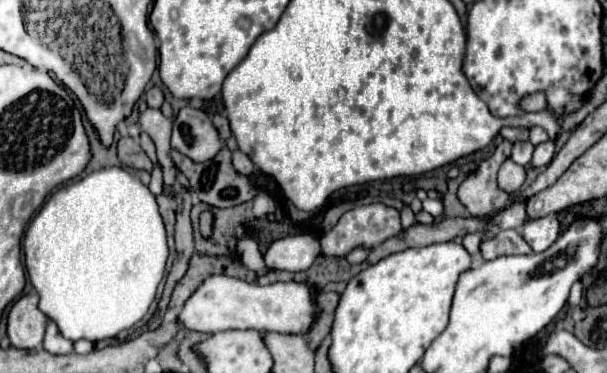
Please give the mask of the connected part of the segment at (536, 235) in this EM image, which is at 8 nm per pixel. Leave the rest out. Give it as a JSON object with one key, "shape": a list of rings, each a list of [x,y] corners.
{"shape":[[[556,215],[542,217],[538,221],[528,221],[522,227],[522,235],[524,235],[526,243],[536,253],[542,253],[542,251],[546,251],[558,239],[558,235],[560,235],[560,223],[558,223]]]}

